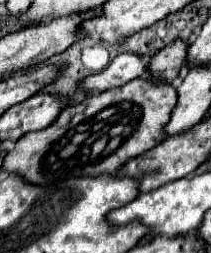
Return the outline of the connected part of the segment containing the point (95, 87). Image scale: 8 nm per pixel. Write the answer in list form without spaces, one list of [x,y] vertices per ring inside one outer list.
[[[127,51],[127,53],[117,55],[111,61],[111,65],[107,69],[103,69],[101,73],[89,75],[83,81],[83,87],[87,89],[87,93],[121,87],[121,85],[129,83],[131,79],[143,77],[147,73],[147,67],[149,67],[149,63],[143,61],[143,55],[137,55],[137,53]]]

